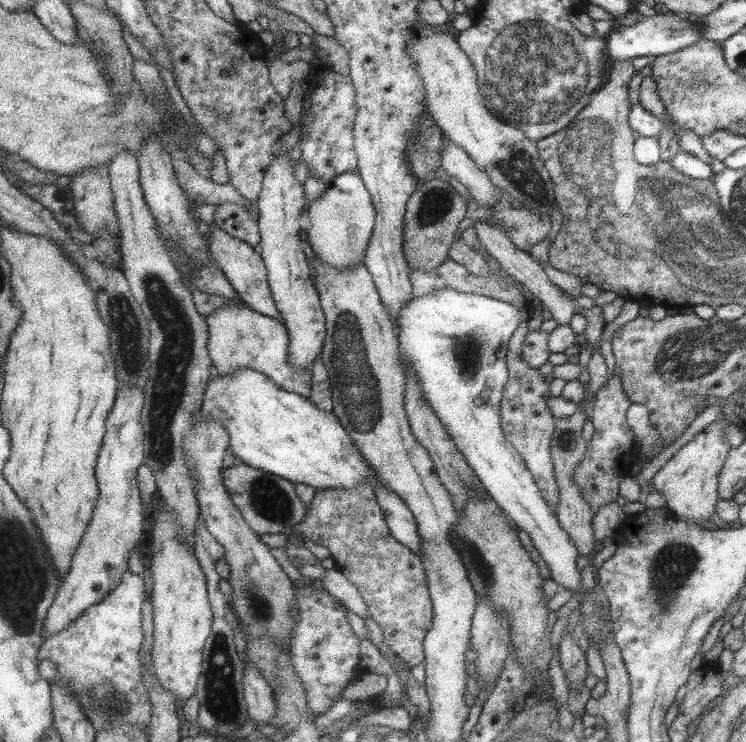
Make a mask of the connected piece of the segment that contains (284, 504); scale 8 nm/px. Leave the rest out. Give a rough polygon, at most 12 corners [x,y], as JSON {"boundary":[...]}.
{"boundary":[[236,462],[222,482],[259,535],[305,516],[294,483]]}

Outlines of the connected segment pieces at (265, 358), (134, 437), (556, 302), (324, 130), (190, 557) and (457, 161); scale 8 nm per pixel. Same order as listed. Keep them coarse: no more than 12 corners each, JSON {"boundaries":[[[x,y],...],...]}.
{"boundaries":[[[247,306],[204,320],[218,375],[255,369],[309,398],[282,321]],[[118,383],[90,524],[42,640],[106,598],[143,532],[144,389]],[[486,222],[471,228],[488,254],[551,313],[568,325],[591,298],[570,298],[541,265]],[[322,74],[297,120],[308,175],[354,172],[351,79]],[[165,505],[151,528],[157,683],[182,706],[214,620]],[[443,136],[441,172],[459,181],[476,204],[490,209],[497,193],[463,149]]]}

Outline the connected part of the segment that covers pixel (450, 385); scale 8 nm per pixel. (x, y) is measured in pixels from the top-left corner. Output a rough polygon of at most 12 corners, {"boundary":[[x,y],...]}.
{"boundary":[[445,288],[397,313],[399,364],[529,536],[577,633],[609,625],[571,536],[499,424],[533,306]]}

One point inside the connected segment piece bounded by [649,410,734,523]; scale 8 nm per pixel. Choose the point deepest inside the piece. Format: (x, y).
(688, 480)

